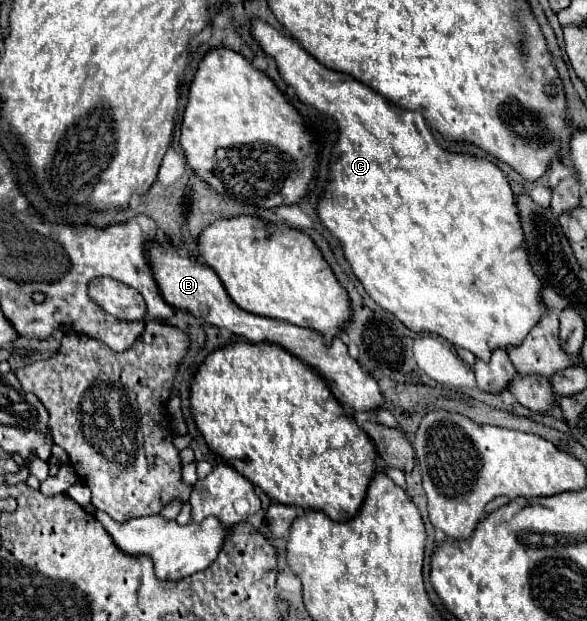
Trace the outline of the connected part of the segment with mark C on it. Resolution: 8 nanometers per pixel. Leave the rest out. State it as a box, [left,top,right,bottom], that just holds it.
[253,20,547,362]

